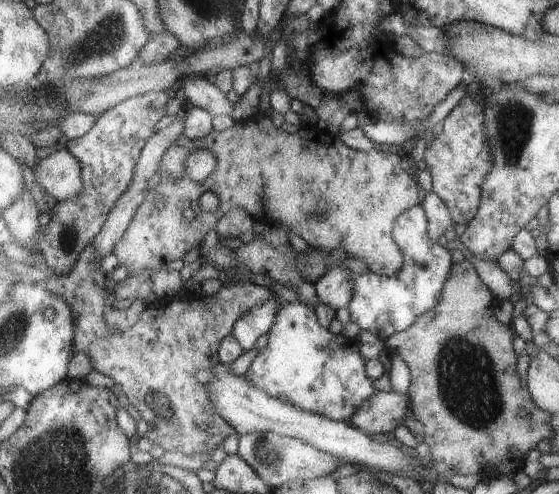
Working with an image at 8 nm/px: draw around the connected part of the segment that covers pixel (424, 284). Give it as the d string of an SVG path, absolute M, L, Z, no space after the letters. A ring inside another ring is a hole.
M421 203L398 216L393 237L405 256L401 271L391 277L372 272L357 276L353 299L346 307L353 322L383 340L408 328L425 312L437 306L454 264L450 249L435 243L429 235L427 214Z

